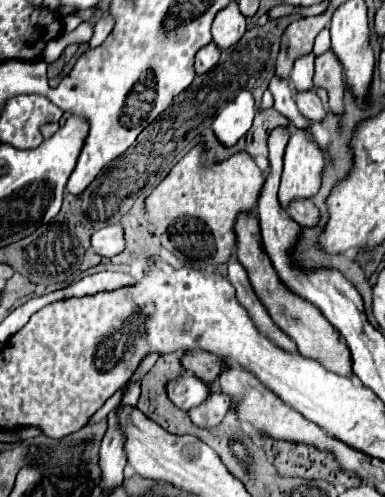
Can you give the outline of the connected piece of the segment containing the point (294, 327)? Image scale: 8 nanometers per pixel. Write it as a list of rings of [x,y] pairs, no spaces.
[[[252,212],[252,214],[240,216],[236,220],[234,230],[236,230],[236,258],[246,268],[250,284],[254,286],[254,292],[260,298],[260,302],[266,306],[274,324],[282,332],[288,334],[288,338],[298,346],[298,352],[302,356],[318,360],[330,372],[348,376],[352,372],[352,358],[350,358],[350,350],[348,350],[346,342],[342,340],[340,334],[334,334],[332,324],[320,314],[320,310],[316,306],[312,306],[308,300],[300,298],[298,294],[294,294],[292,290],[288,290],[282,284],[280,276],[276,274],[276,270],[272,266],[272,260],[268,258],[268,254],[262,246],[262,236],[260,236],[260,226],[258,226],[256,214]]]

